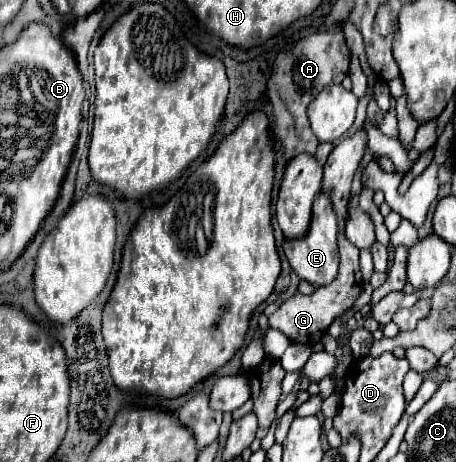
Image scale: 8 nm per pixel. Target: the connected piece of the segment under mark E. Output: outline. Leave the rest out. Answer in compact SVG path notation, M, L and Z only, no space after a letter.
M321 192L313 202L313 218L309 232L303 240L285 240L285 256L301 280L313 282L317 286L329 284L339 270L339 250L337 250L337 214L333 210L329 194Z

